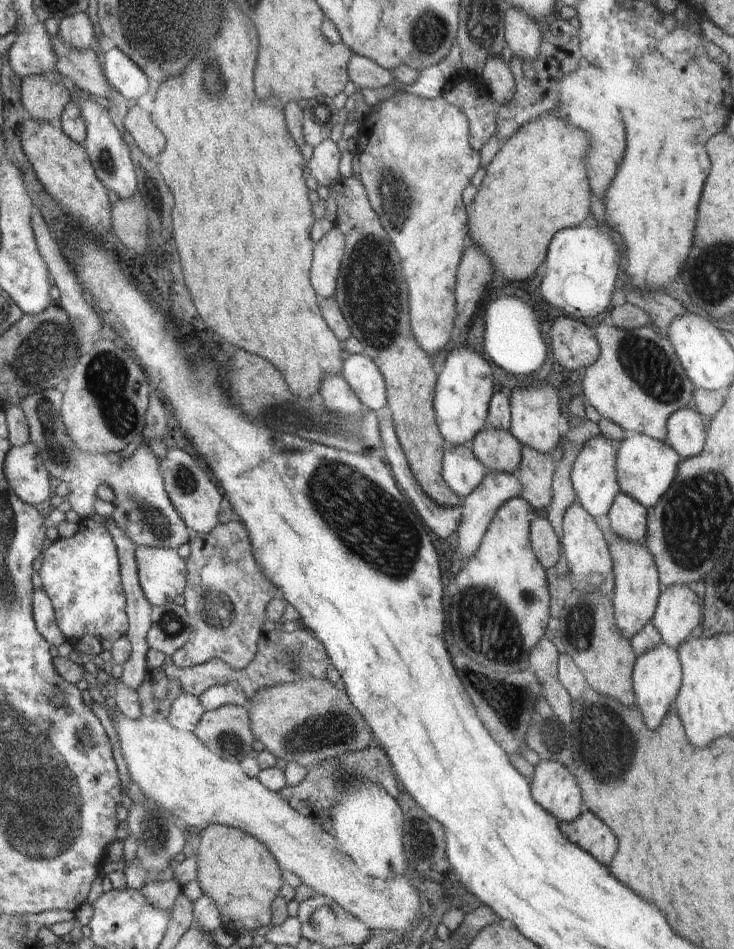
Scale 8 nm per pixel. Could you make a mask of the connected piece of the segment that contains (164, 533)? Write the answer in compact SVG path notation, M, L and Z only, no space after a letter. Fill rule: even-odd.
M38 387L34 395L27 396L20 403L20 408L29 428L30 440L39 449L44 465L53 477L68 482L70 493L67 498L73 512L79 518L94 514L94 496L97 496L96 486L106 484L116 495L116 510L111 518L114 523L125 530L131 542L146 547L173 549L189 542L190 530L184 525L180 514L169 500L164 482L159 470L159 460L147 447L147 441L141 439L140 446L128 459L120 459L116 453L86 453L74 449L70 438L66 436L60 407L62 407L62 389Z

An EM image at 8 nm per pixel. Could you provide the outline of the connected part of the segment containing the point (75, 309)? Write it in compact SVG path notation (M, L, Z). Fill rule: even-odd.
M32 206L31 228L33 230L34 240L36 240L38 252L40 252L42 260L46 263L46 268L48 272L50 272L52 280L54 280L54 286L58 286L58 290L60 290L60 302L58 305L66 309L68 316L76 322L76 336L80 336L80 344L92 342L92 340L96 338L98 331L106 332L106 330L102 330L102 322L100 322L98 314L94 312L94 308L88 304L88 297L84 294L84 290L82 290L82 286L80 286L80 282L78 282L78 278L76 278L76 272L74 272L74 270L70 268L70 264L64 260L64 255L60 252L58 242L56 242L56 240L52 238L52 234L48 232L49 226L42 220L40 210L38 210L36 206Z

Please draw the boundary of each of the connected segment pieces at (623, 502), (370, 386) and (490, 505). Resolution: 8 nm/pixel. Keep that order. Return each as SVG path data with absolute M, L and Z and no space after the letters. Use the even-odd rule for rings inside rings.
M618 493L607 514L610 520L609 530L628 542L644 545L646 543L647 512L648 509L628 494Z
M351 354L344 359L342 374L364 407L376 413L387 405L385 378L365 354Z
M486 471L482 482L472 490L472 492L464 498L464 508L461 509L461 523L458 525L457 543L453 546L460 556L460 562L464 564L466 560L472 558L472 554L476 552L476 548L480 546L481 540L492 522L493 516L500 510L500 507L510 498L520 497L522 492L522 484L516 472L492 472Z

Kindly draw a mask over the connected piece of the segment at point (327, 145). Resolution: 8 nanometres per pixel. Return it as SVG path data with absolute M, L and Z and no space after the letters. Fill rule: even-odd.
M332 139L320 142L313 148L308 168L319 186L330 186L341 179L338 173L341 152Z

